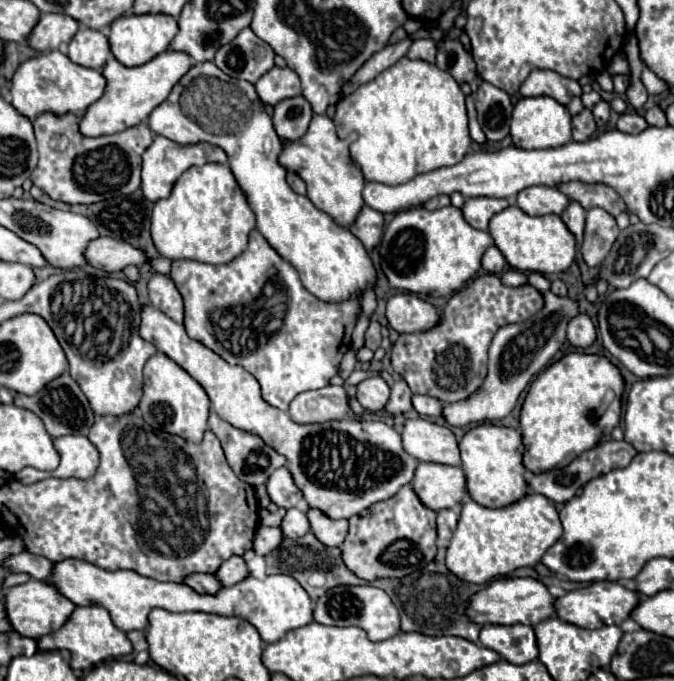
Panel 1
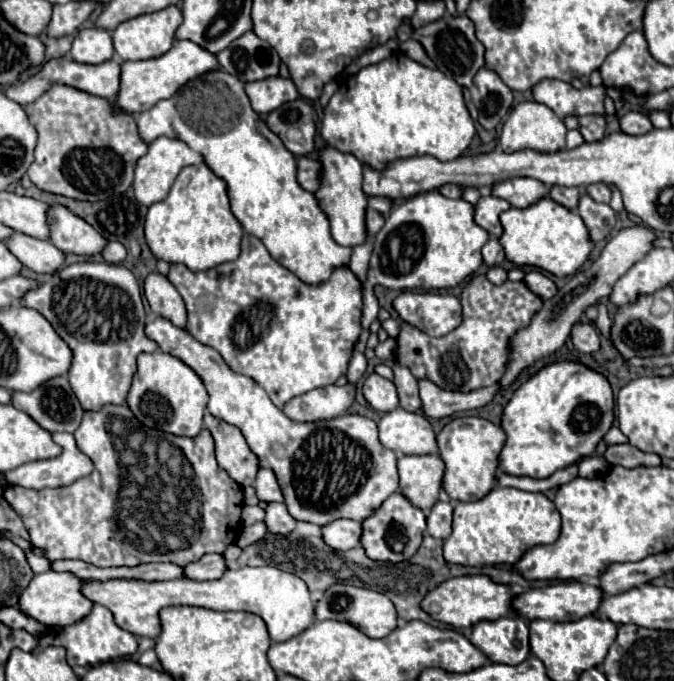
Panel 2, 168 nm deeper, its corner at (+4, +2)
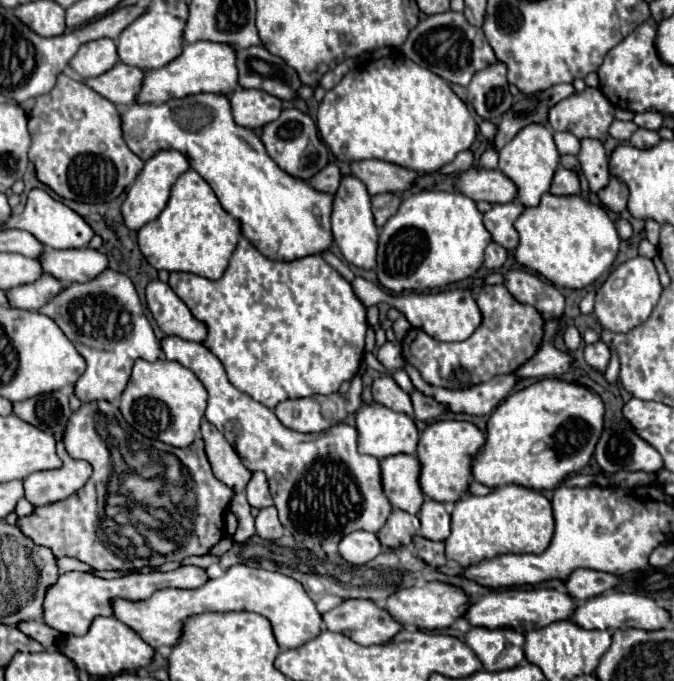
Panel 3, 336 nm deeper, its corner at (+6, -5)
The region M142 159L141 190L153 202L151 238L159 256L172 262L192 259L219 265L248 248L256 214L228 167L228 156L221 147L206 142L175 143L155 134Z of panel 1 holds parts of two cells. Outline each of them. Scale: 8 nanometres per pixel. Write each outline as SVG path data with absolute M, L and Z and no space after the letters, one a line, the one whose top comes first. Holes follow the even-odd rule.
M155 134L152 143L142 154L141 190L150 202L156 202L170 195L180 175L190 167L205 165L206 163L227 164L226 152L217 145L206 142L191 144L175 143L162 135Z
M228 164L190 167L177 179L169 196L153 202L151 238L159 256L172 262L192 259L212 265L228 263L248 248L249 233L255 227L256 214Z

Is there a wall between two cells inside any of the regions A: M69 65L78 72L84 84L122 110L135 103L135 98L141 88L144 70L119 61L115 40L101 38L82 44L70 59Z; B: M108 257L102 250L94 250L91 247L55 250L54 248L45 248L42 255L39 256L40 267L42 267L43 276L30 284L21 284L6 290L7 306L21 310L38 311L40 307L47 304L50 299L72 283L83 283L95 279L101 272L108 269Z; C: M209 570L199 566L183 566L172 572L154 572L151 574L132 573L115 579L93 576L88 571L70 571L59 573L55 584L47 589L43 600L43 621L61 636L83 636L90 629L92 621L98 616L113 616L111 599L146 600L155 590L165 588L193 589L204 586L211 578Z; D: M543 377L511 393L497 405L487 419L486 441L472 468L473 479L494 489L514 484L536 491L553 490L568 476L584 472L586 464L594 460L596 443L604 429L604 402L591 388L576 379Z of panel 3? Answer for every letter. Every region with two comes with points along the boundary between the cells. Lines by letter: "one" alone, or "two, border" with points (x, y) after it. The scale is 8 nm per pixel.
A: two, border (119, 61), (99, 75), (82, 79)
B: two, border (43, 274), (48, 273), (55, 277), (63, 286)
C: one
D: one

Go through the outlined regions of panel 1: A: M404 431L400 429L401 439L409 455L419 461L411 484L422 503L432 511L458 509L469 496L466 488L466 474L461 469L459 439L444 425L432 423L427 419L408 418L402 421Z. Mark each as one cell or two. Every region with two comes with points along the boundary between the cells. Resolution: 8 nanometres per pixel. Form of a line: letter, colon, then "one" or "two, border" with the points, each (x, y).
A: two, border (419, 462), (440, 462), (460, 468)

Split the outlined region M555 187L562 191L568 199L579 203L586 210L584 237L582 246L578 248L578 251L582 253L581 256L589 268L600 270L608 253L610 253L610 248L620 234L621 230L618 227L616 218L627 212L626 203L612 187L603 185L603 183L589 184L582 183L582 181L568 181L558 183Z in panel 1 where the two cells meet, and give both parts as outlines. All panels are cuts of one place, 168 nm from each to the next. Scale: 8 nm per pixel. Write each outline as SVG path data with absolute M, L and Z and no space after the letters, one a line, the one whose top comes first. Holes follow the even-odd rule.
M568 181L558 183L555 187L562 191L568 199L579 203L586 212L593 207L600 207L614 218L627 212L626 203L622 197L612 187L603 185L603 183L589 184L582 183L582 181Z
M600 207L586 213L586 225L582 246L578 251L589 268L600 270L610 253L614 241L620 234L616 218Z

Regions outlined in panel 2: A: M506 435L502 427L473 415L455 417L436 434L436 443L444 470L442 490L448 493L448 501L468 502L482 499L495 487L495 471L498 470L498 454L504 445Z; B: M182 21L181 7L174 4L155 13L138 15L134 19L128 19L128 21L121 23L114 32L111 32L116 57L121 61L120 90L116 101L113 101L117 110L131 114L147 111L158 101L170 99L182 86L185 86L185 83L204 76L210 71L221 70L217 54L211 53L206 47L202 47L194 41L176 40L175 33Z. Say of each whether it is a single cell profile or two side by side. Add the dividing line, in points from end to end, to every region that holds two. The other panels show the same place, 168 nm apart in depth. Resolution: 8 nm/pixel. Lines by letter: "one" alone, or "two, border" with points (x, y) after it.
A: one
B: two, border (176, 40), (166, 52), (157, 57), (121, 61)

